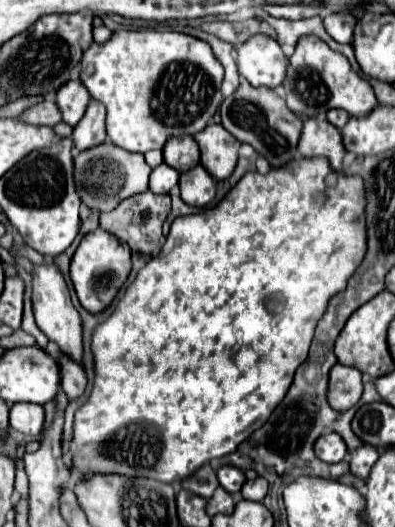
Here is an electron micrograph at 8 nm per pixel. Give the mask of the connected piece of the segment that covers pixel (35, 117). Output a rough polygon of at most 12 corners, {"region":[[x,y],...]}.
{"region":[[54,97],[28,107],[18,119],[30,125],[62,121]]}

